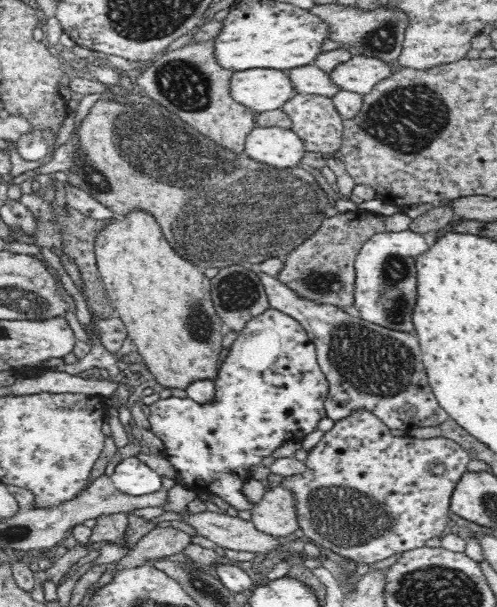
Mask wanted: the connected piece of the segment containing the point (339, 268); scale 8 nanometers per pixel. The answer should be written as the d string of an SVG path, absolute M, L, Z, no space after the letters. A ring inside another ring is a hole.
M364 210L336 214L325 218L316 232L288 255L284 256L283 269L277 279L296 294L320 304L332 304L340 308L353 306L356 271L354 262L360 248L376 233L384 231L384 217Z

